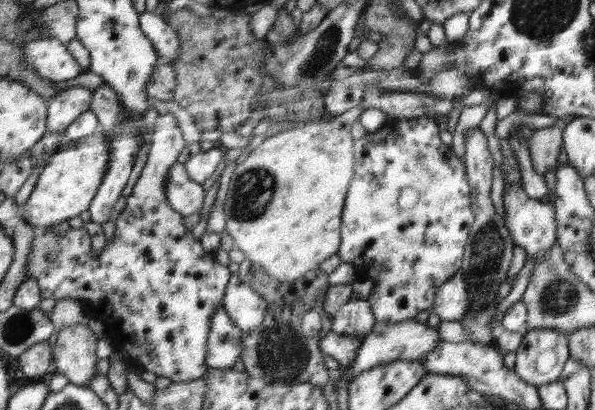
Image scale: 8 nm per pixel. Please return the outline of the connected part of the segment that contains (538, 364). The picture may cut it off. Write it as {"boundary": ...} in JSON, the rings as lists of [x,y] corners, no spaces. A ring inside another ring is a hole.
{"boundary":[[[534,328],[526,330],[516,352],[519,378],[538,387],[559,381],[568,361],[569,339],[558,329]]]}

